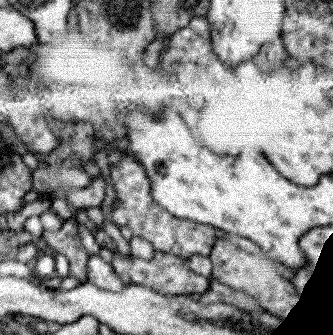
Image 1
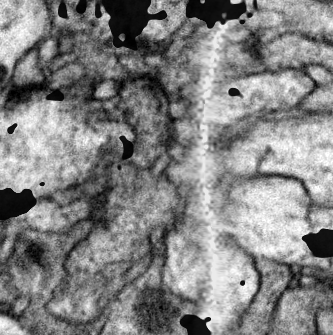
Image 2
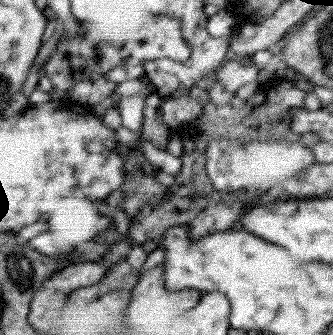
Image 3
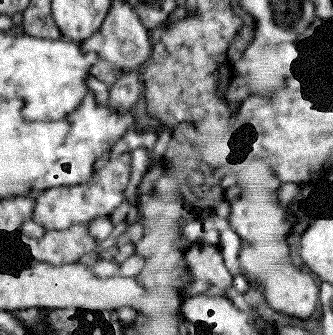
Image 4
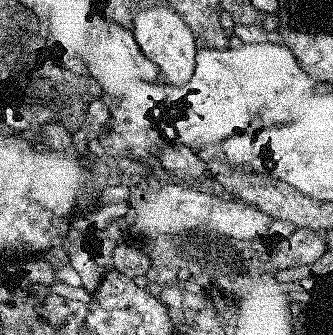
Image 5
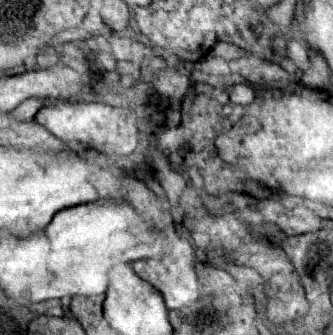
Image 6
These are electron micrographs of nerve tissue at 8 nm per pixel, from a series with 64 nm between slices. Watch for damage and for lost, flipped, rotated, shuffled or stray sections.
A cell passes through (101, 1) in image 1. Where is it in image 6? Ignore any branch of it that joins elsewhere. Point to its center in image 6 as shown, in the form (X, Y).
(285, 299)

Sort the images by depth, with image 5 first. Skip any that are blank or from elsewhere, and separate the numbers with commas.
5, 3, 6, 2, 4, 1

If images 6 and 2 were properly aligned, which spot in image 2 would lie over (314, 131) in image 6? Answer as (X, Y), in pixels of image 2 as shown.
(35, 131)

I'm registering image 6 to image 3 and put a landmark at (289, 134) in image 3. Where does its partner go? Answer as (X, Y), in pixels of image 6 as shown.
(60, 97)

